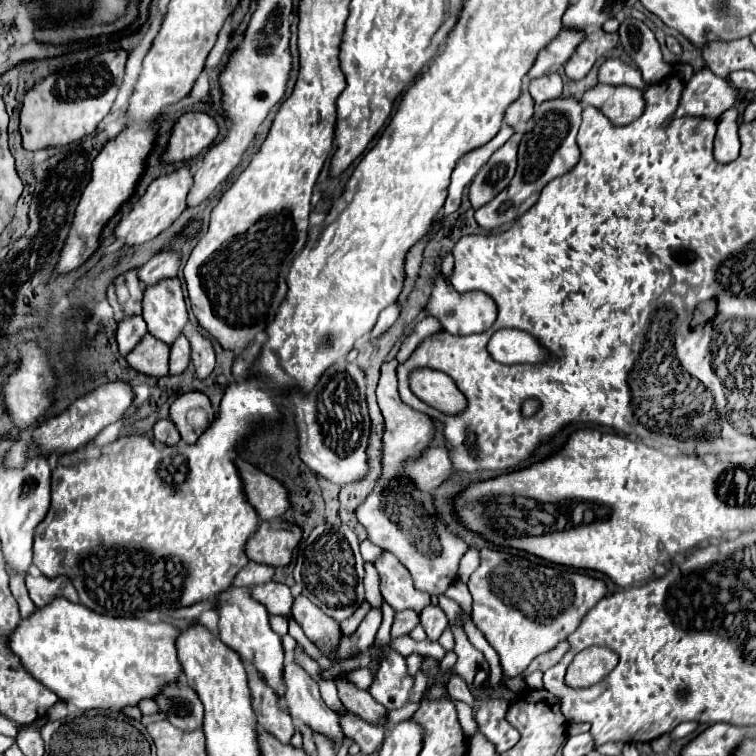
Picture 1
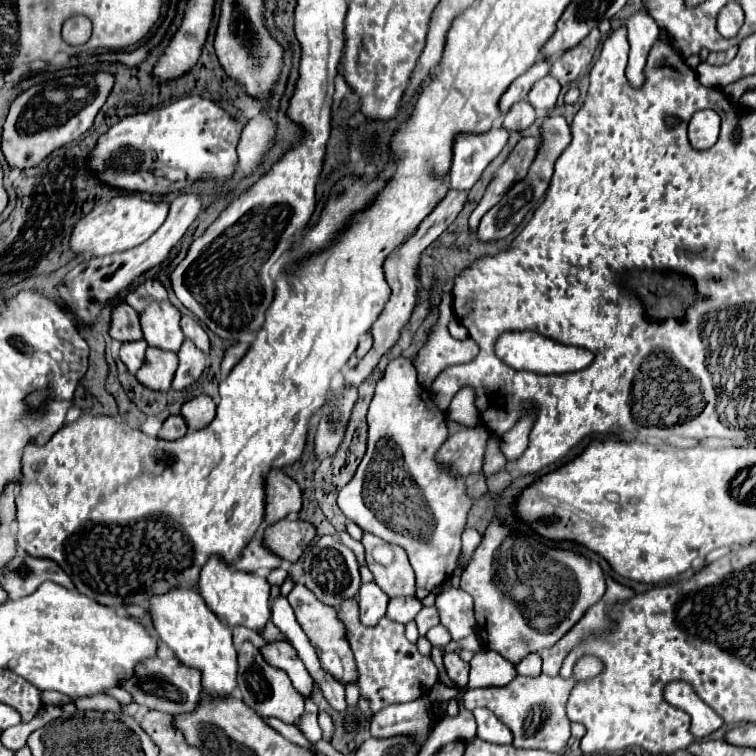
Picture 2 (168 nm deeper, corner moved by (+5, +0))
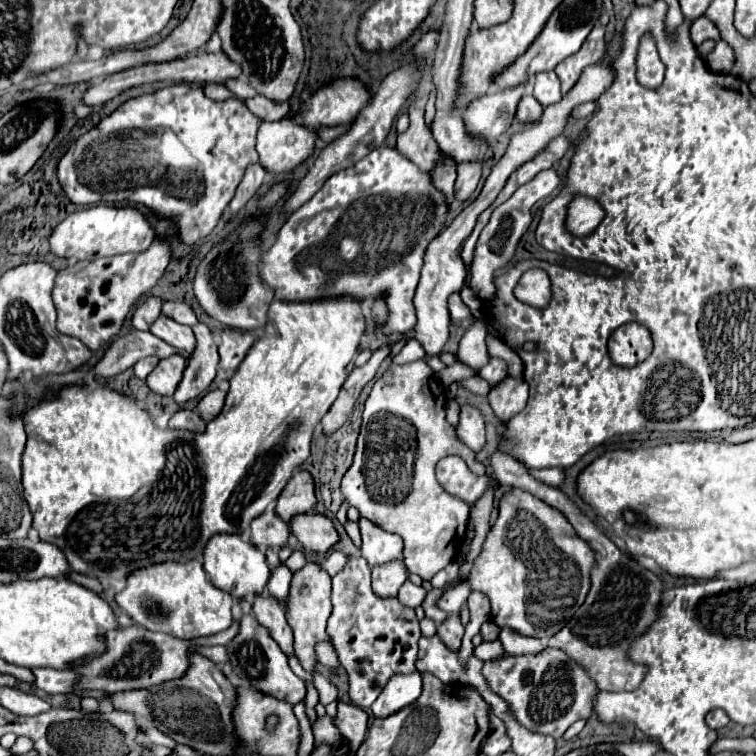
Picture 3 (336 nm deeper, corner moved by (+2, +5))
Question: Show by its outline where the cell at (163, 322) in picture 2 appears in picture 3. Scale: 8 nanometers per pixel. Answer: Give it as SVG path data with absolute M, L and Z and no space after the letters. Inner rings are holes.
M159 315L155 319L155 323L151 325L149 329L155 337L163 339L165 343L169 343L171 347L177 347L177 349L183 349L187 353L191 353L195 349L195 337L193 337L193 331L191 327L187 325L179 325L177 321L173 321L171 317L167 315Z

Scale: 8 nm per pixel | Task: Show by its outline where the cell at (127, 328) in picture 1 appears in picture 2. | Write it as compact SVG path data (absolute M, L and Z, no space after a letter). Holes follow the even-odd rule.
M126 342L124 346L120 346L120 360L128 366L130 374L136 374L140 370L140 366L144 364L144 354L146 354L148 344L142 342Z

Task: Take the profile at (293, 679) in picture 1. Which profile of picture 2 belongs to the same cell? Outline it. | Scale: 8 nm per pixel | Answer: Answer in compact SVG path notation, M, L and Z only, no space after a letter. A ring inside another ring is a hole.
M274 640L274 642L266 642L262 646L262 656L266 658L268 664L284 670L288 674L288 678L292 680L294 688L306 698L312 696L312 676L308 674L308 670L304 670L304 664L300 662L296 650L292 648L290 642L286 640Z

